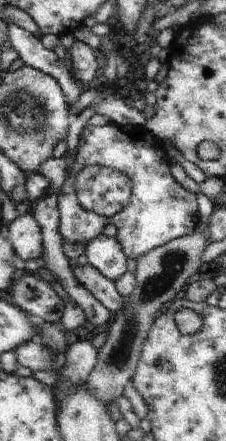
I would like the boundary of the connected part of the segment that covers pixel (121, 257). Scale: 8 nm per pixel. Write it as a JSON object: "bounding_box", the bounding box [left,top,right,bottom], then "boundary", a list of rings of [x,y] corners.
{"bounding_box":[83,234,129,282],"boundary":[[[101,234],[85,246],[83,261],[96,267],[105,277],[116,282],[127,272],[129,258],[116,236]]]}

